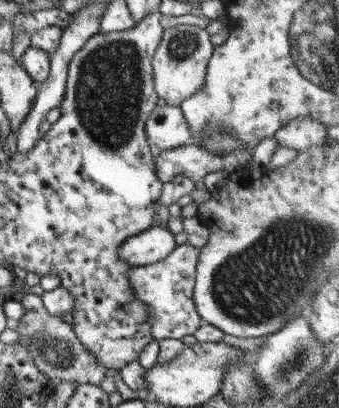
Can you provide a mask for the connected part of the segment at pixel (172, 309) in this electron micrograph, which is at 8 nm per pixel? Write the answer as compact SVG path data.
M184 243L175 246L162 260L138 265L128 271L127 277L133 295L136 300L142 301L147 306L150 333L157 341L167 338L180 340L186 334L193 334L202 324L192 300L198 253L199 248Z

